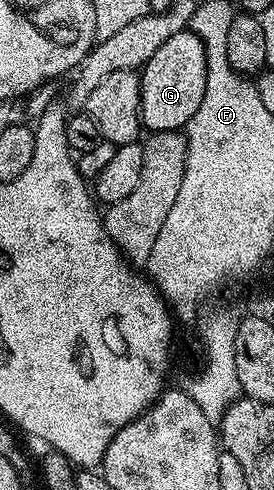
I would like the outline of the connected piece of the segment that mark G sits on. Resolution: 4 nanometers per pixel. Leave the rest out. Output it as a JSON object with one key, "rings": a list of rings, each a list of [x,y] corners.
{"rings":[[[191,29],[175,33],[163,45],[159,45],[155,57],[147,61],[141,76],[141,122],[146,132],[181,131],[188,128],[191,117],[195,117],[195,109],[203,101],[203,89],[207,89],[207,53],[203,41]]]}

